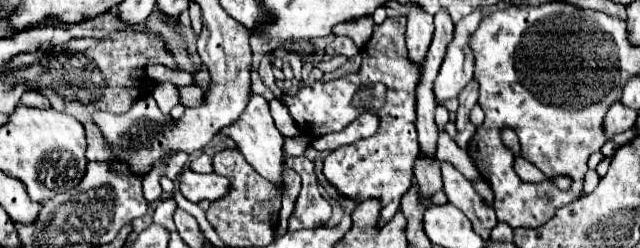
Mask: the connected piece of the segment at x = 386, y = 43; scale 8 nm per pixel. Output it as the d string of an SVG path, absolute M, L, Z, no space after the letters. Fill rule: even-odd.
M403 16L401 18L387 18L381 26L373 28L371 40L367 42L367 46L361 52L363 64L361 64L357 74L341 76L341 78L331 80L331 82L319 80L311 86L301 88L297 94L283 94L281 96L281 102L289 108L289 114L295 120L299 132L309 136L309 138L319 138L319 136L329 134L329 132L339 132L345 126L349 126L361 112L371 112L371 114L379 116L379 130L371 138L363 138L351 146L337 148L325 158L325 178L329 180L331 186L337 188L337 192L341 196L355 200L355 202L363 202L367 198L377 198L381 202L381 216L379 216L377 226L385 226L399 210L401 196L413 186L413 164L415 164L415 156L419 154L417 130L415 130L415 88L419 82L421 68L407 58L405 22L407 20ZM377 84L385 86L383 98L381 98L381 94L373 92Z

